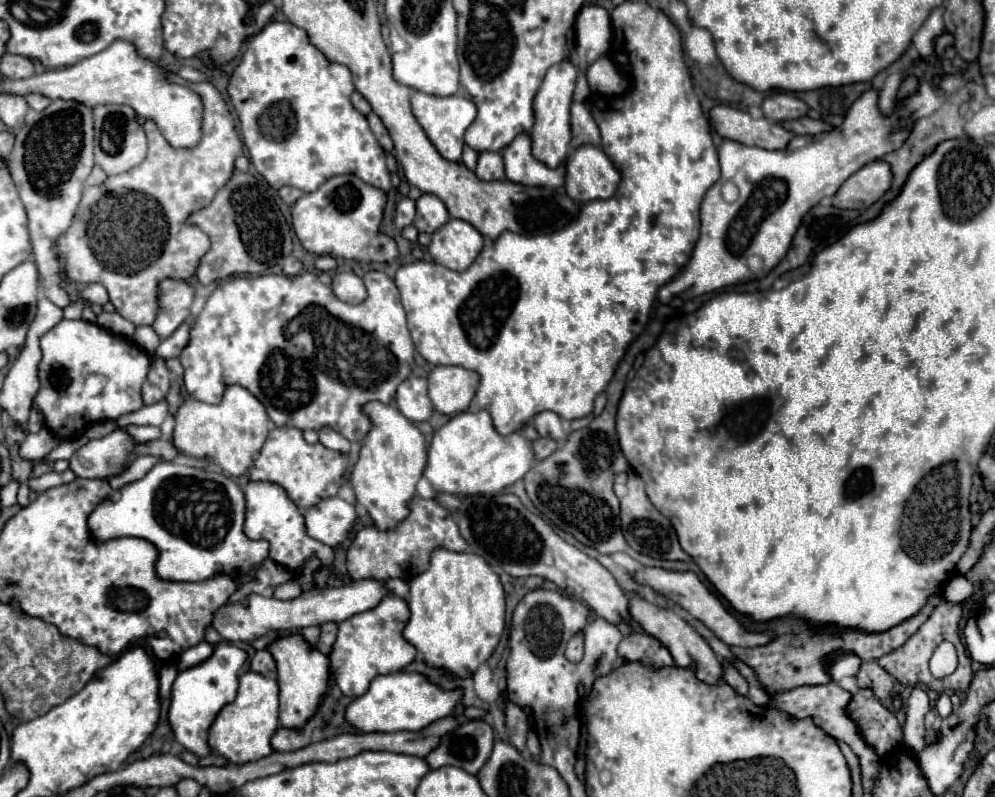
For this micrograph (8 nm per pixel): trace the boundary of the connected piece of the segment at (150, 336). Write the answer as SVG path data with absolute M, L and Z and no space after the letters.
M141 325L141 327L137 327L137 329L135 329L133 341L135 341L135 343L137 343L145 353L153 355L161 339L159 339L159 337L157 337L157 333L153 331L153 327L149 327L149 325Z

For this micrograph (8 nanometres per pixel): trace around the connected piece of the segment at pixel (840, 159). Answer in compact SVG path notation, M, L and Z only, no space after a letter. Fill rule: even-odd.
M913 75L905 77L897 91L897 107L889 115L881 113L877 105L879 91L869 89L849 107L839 127L819 135L797 135L789 141L787 149L769 151L723 139L719 147L721 179L705 193L701 203L701 237L681 273L659 289L659 303L669 303L683 293L703 295L745 279L765 277L789 251L793 235L811 207L823 197L833 197L843 181L863 165L881 159L905 143L913 121L901 115L899 103L917 89L919 79ZM727 181L735 183L739 189L739 197L733 203L721 197L721 187ZM753 257L759 257L763 263L757 271L749 265Z

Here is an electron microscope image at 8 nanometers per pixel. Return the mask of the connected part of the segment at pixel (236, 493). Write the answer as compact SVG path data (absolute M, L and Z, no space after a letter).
M159 461L141 481L135 481L127 487L121 489L121 499L115 503L115 501L103 501L89 517L89 527L91 527L91 533L93 533L93 539L97 541L105 541L105 539L113 539L113 537L143 537L147 541L151 541L157 549L159 549L159 559L157 559L157 575L161 579L167 579L167 581L205 581L209 577L215 575L217 571L217 565L221 563L225 567L225 573L231 573L231 571L239 571L239 573L249 573L253 571L253 567L259 567L261 561L267 559L269 555L269 543L267 541L253 541L249 539L245 533L243 533L243 521L245 521L245 495L241 491L241 487L227 475L223 473L217 473L217 471L211 471L211 469L197 469L197 467L187 467L187 465L179 465L179 463L173 463L173 461Z

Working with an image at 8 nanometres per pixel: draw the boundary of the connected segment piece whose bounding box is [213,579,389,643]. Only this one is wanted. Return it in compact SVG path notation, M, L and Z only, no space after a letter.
M367 579L367 581L351 581L349 585L341 587L325 587L325 589L311 589L303 591L297 599L281 601L275 597L261 597L261 595L247 595L239 603L227 603L219 607L213 615L213 627L221 635L221 639L231 643L251 643L255 637L263 637L269 631L297 631L309 625L325 625L329 621L341 623L357 613L373 609L389 591L385 589L383 581Z

